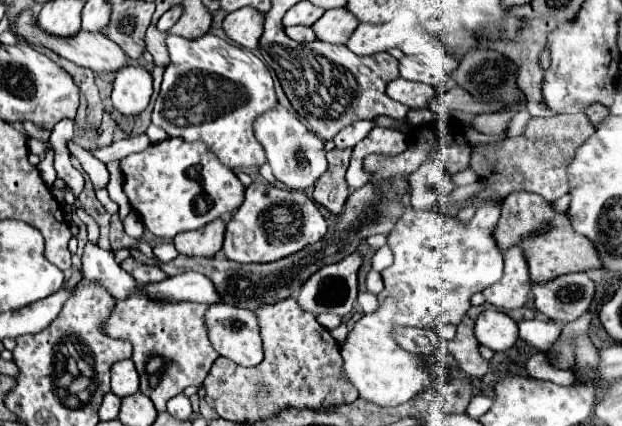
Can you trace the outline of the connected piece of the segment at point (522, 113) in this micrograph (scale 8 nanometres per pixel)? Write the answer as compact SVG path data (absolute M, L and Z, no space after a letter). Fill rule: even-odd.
M520 109L520 111L512 117L512 121L510 121L510 125L508 125L508 137L522 135L522 133L524 133L524 129L526 129L528 119L530 119L530 115L526 113L526 109Z

